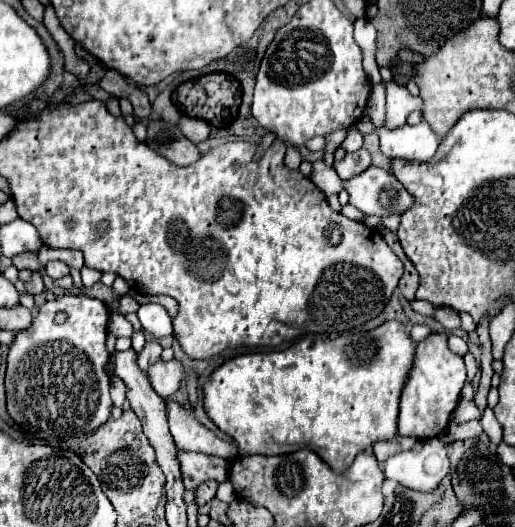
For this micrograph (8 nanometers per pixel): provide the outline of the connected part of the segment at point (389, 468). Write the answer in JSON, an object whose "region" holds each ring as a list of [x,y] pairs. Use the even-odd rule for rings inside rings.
{"region":[[[420,439],[410,451],[402,451],[384,463],[386,479],[394,479],[400,485],[430,493],[450,473],[450,461],[446,445],[434,439]]]}

